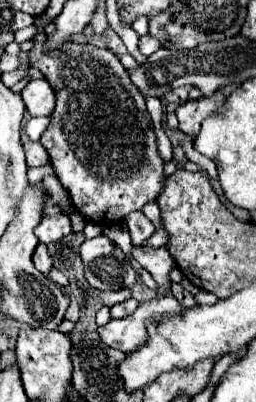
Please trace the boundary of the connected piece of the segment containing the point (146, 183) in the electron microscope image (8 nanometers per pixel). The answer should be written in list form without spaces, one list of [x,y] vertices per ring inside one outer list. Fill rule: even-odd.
[[[67,42],[65,52],[63,48],[55,48],[55,52],[31,50],[29,62],[33,68],[41,70],[57,96],[57,104],[51,114],[51,122],[41,136],[41,144],[47,148],[51,166],[55,168],[59,182],[71,196],[75,210],[87,220],[109,224],[109,220],[125,220],[129,212],[141,210],[147,202],[155,200],[165,184],[163,160],[157,154],[155,130],[145,106],[145,98],[129,80],[129,74],[123,68],[121,60],[107,48]]]

